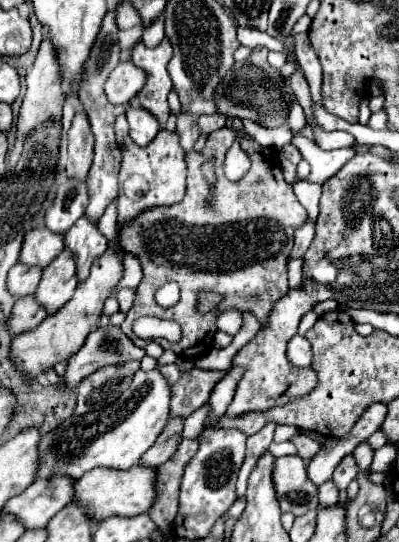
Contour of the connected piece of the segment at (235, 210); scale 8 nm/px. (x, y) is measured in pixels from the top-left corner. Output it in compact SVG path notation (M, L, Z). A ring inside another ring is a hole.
M222 127L208 135L204 149L190 151L186 155L188 163L188 187L186 195L180 203L170 207L152 207L142 211L136 219L126 225L120 225L120 245L124 253L134 253L142 263L142 281L136 289L136 299L132 309L126 313L124 323L120 325L122 333L134 339L134 345L146 347L144 339L138 339L132 331L132 323L136 317L152 315L166 317L176 321L182 327L182 341L168 343L160 339L164 349L172 349L182 357L198 357L206 347L212 347L212 337L216 331L216 311L200 313L198 311L198 295L204 291L212 291L222 295L220 307L240 307L250 309L264 325L268 319L268 311L272 303L288 291L288 275L286 261L292 251L292 235L300 223L306 219L304 207L300 207L294 191L284 183L278 155L272 147L262 147L256 141L244 139L240 141L242 149L252 155L250 173L232 183L226 179L222 163L228 147L236 141L236 133L228 127ZM214 161L216 183L212 187L210 199L210 183L202 175L202 163ZM176 281L180 287L180 301L164 309L156 303L156 291L166 283Z

